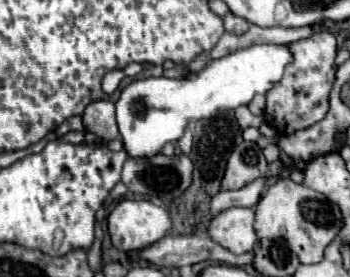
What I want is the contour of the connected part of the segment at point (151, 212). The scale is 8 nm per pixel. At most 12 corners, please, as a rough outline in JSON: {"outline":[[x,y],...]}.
{"outline":[[121,200],[107,218],[117,250],[145,250],[171,230],[167,210]]}

